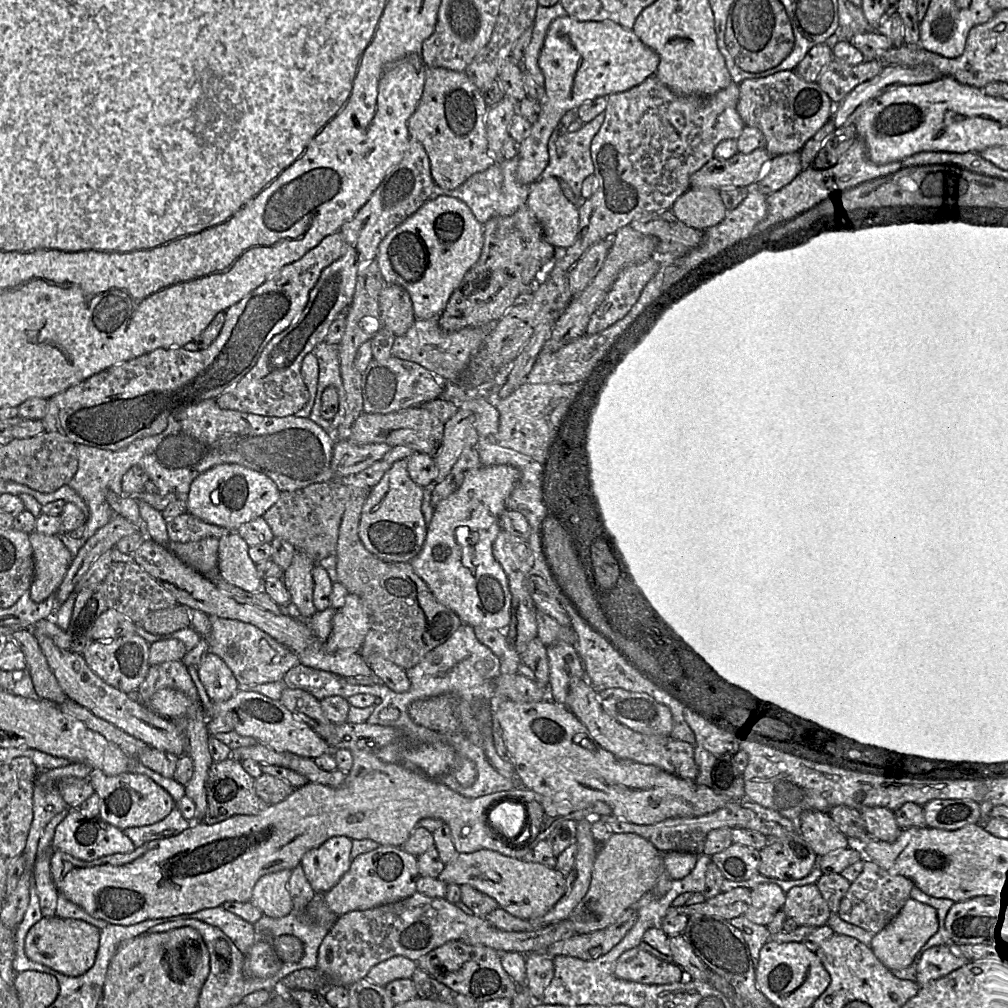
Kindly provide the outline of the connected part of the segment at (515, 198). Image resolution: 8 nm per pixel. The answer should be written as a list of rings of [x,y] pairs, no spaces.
[[[518,155],[510,160],[504,159],[500,163],[495,163],[488,169],[473,174],[462,185],[453,190],[443,189],[435,184],[437,193],[432,197],[440,195],[456,198],[465,203],[476,220],[484,225],[491,218],[496,216],[510,216],[526,205],[531,186],[518,182],[516,170],[518,166]]]

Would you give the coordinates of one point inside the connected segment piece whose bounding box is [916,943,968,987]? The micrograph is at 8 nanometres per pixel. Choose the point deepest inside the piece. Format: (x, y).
(938, 961)

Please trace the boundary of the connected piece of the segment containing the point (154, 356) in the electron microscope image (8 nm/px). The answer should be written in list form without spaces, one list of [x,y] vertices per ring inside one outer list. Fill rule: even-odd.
[[[340,232],[326,236],[316,247],[309,250],[303,257],[299,260],[292,262],[283,266],[277,273],[275,273],[269,280],[264,282],[262,285],[247,294],[241,301],[231,306],[225,311],[225,322],[218,335],[218,337],[213,341],[213,343],[206,349],[198,351],[188,351],[183,347],[173,347],[173,348],[158,348],[142,356],[134,358],[132,360],[120,363],[118,365],[112,366],[103,370],[90,378],[80,382],[79,384],[66,389],[48,399],[47,402],[47,412],[45,416],[41,419],[46,432],[58,433],[68,440],[70,440],[75,445],[86,445],[92,446],[99,449],[119,451],[136,440],[154,436],[162,433],[167,427],[167,421],[171,414],[177,412],[189,405],[197,404],[203,400],[216,399],[224,391],[235,386],[257,363],[263,349],[268,344],[268,342],[277,334],[284,331],[291,322],[303,311],[305,308],[309,294],[312,288],[318,281],[321,272],[329,266],[331,263],[339,259],[344,253],[344,241]]]

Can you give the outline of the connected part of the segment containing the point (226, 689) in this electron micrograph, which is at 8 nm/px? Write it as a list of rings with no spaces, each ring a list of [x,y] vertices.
[[[210,651],[197,666],[197,673],[209,698],[214,703],[230,699],[240,689],[226,663]]]

